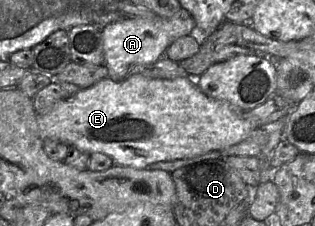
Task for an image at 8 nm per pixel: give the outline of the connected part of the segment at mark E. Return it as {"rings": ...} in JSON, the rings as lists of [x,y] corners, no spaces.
{"rings":[[[135,73],[122,81],[102,79],[61,100],[49,113],[38,115],[37,123],[42,140],[55,139],[89,155],[103,153],[119,166],[147,169],[157,162],[189,159],[211,151],[220,152],[245,140],[254,128],[242,113],[227,102],[208,97],[197,86],[196,78],[189,75],[168,80]]]}

